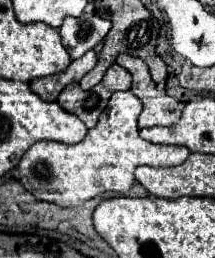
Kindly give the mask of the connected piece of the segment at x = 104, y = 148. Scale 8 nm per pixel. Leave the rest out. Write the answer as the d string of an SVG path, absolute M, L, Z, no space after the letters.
M116 91L108 107L102 111L98 125L88 131L88 135L76 143L56 143L40 141L34 143L18 163L20 183L40 201L50 201L60 207L80 205L106 191L126 193L134 183L134 169L138 165L152 167L174 167L186 161L190 151L178 145L156 145L148 143L138 135L138 115L142 111L142 101L132 91Z

